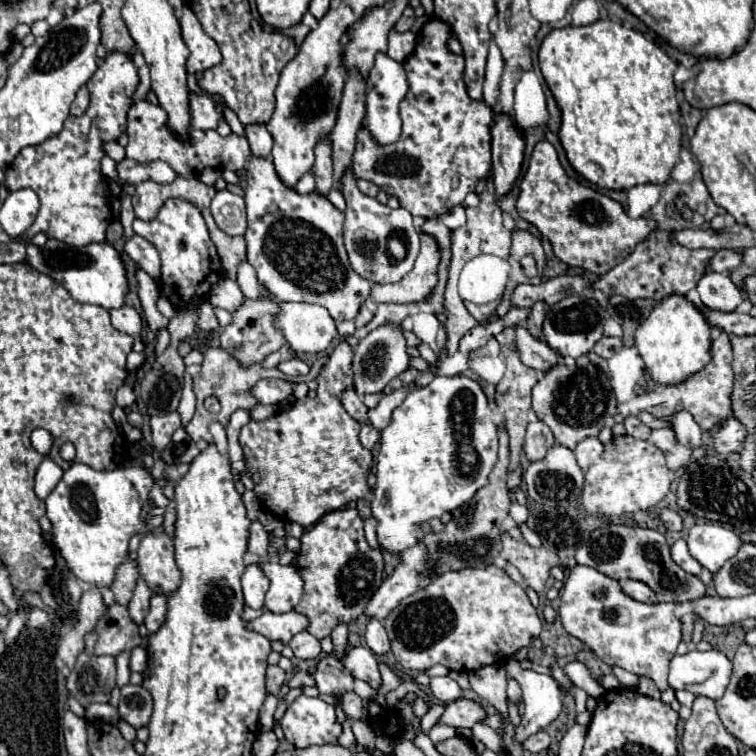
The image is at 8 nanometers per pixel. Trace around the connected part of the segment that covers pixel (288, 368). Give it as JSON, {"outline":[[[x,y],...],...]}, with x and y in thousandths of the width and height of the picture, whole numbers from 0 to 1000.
{"outline":[[[388,474],[388,476],[380,476],[380,479],[372,479],[369,484],[366,484],[372,492],[377,492],[377,495],[382,495],[382,497],[403,497],[403,495],[409,495],[409,481],[403,479],[403,476],[396,476],[396,474]]]}

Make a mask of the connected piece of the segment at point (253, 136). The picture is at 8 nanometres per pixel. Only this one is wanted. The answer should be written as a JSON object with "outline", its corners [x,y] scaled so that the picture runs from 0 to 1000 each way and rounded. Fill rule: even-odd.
{"outline":[[[332,164],[332,167],[324,169],[324,175],[327,175],[329,190],[332,190],[332,201],[337,206],[353,209],[358,204],[358,193],[361,193],[361,183],[353,175],[353,169],[351,167],[343,167],[343,164]]]}

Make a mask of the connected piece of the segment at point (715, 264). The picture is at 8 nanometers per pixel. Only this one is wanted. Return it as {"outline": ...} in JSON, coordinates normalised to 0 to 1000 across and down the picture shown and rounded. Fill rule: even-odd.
{"outline":[[[948,331],[940,347],[935,349],[935,354],[940,360],[959,360],[959,357],[975,354],[978,349],[980,349],[980,336],[972,336],[967,331]]]}

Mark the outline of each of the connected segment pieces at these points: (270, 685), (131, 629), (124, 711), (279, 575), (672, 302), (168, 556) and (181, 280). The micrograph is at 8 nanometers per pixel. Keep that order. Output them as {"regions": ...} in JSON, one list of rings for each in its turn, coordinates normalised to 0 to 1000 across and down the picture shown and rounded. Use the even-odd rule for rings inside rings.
{"regions":[[[[366,878],[364,881],[353,881],[353,915],[356,918],[369,918],[369,910],[377,902],[377,886],[372,886]]],[[[149,799],[142,815],[134,815],[128,823],[131,847],[126,852],[126,868],[149,868],[155,870],[160,862],[173,862],[189,847],[184,841],[184,831],[173,823],[168,804]]],[[[168,905],[160,910],[157,944],[165,955],[171,955],[176,963],[189,963],[197,958],[200,942],[202,942],[202,923],[189,907]]],[[[356,741],[337,743],[343,754],[356,767],[356,780],[351,788],[351,807],[361,812],[374,812],[388,807],[388,802],[398,794],[401,786],[401,767],[390,749],[372,749]]],[[[890,389],[866,405],[858,421],[845,429],[845,437],[840,437],[840,460],[845,463],[845,471],[853,479],[853,492],[861,503],[874,511],[890,511],[922,495],[940,476],[938,442],[940,431],[930,413],[903,392]]],[[[205,698],[192,706],[184,720],[184,754],[187,765],[202,783],[226,786],[237,778],[239,757],[231,746],[229,714],[218,698]]],[[[226,262],[216,270],[216,275],[210,278],[205,291],[200,291],[200,294],[179,291],[176,304],[179,304],[179,310],[189,312],[192,317],[197,317],[200,323],[208,325],[208,331],[213,336],[213,381],[210,384],[234,407],[247,405],[255,389],[263,389],[266,394],[271,394],[276,389],[276,381],[284,373],[290,373],[290,365],[295,368],[295,362],[290,362],[290,357],[279,357],[279,349],[282,347],[287,349],[290,339],[276,315],[271,291],[255,270]],[[263,381],[269,381],[269,384],[263,384]]]]}

